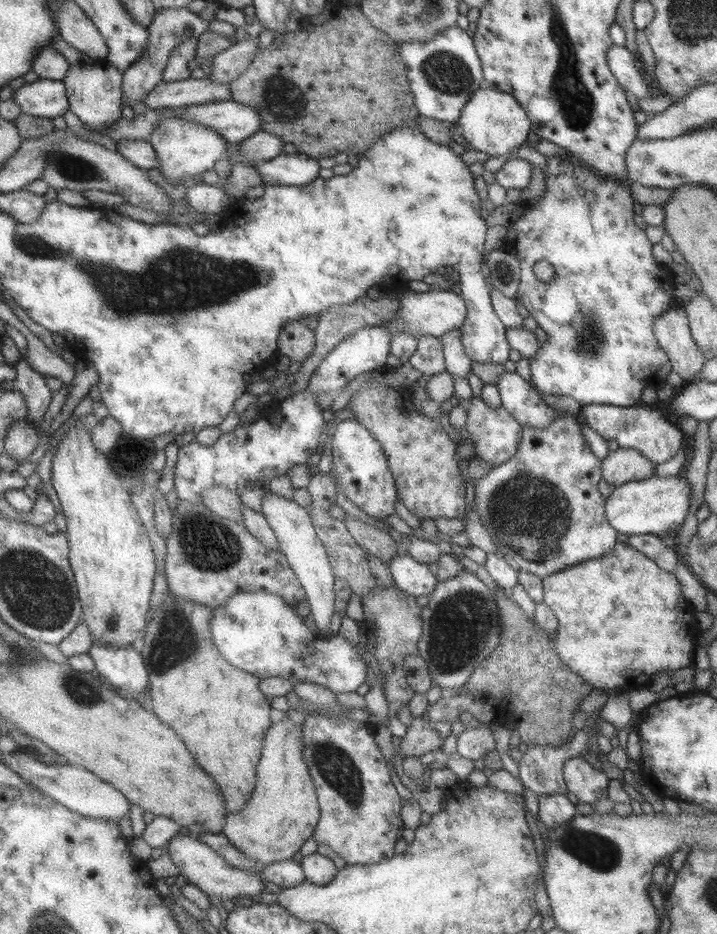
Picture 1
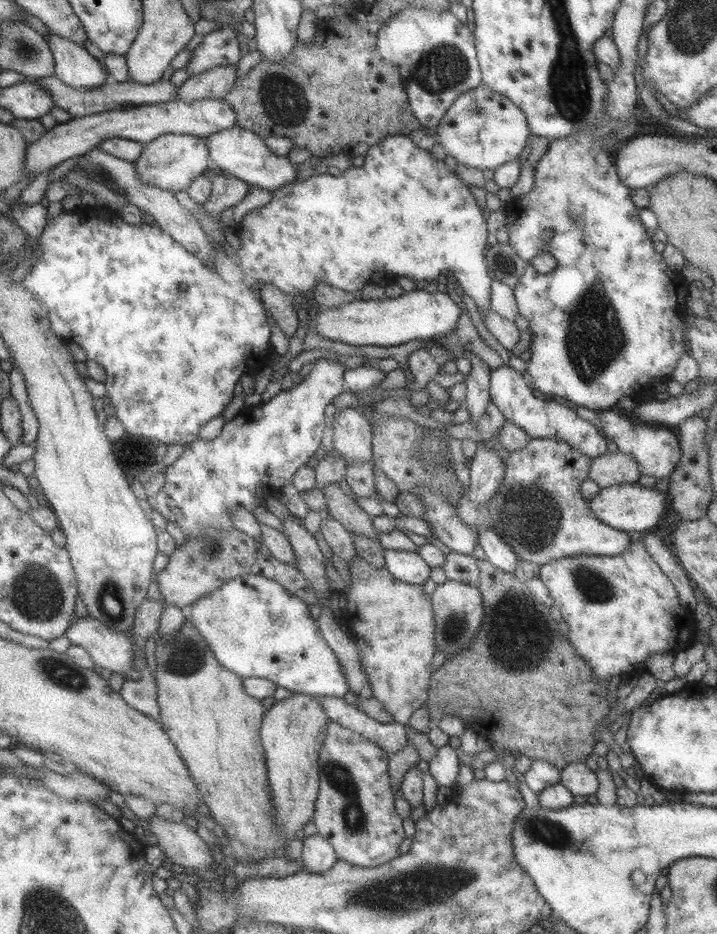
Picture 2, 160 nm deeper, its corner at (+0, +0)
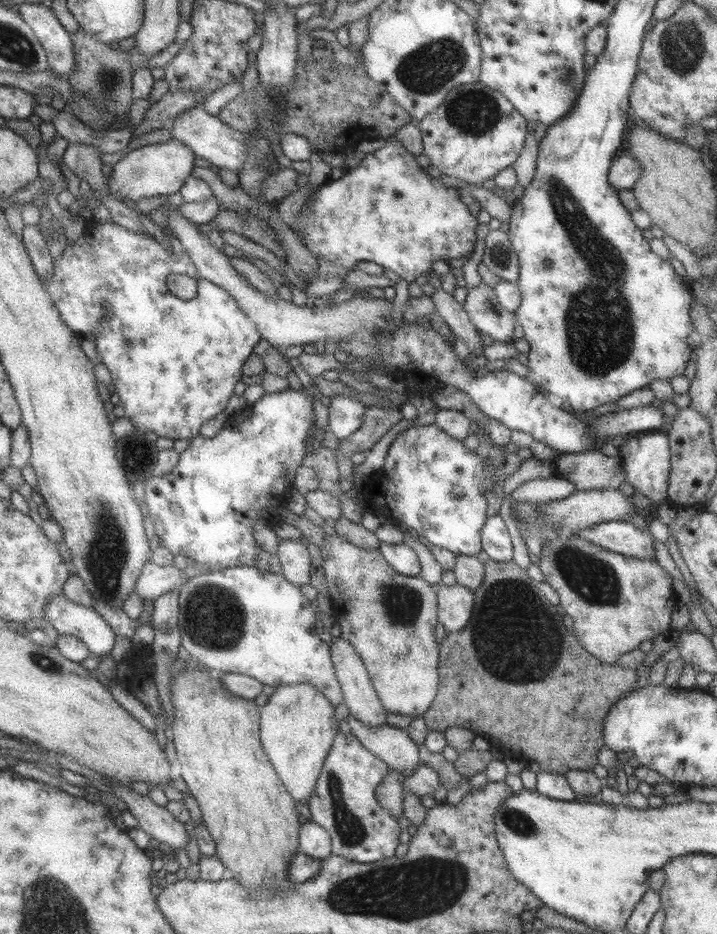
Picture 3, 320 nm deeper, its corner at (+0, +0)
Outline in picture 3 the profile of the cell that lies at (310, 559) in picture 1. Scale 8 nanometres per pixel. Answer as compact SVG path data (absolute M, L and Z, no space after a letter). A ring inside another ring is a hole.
M333 637L330 647L330 658L334 667L335 678L340 684L342 702L346 704L349 715L353 716L353 719L357 719L365 727L379 727L379 725L386 724L385 715L387 715L388 711L383 708L377 698L367 671L365 671L361 659L355 653L355 649L346 640L340 637Z

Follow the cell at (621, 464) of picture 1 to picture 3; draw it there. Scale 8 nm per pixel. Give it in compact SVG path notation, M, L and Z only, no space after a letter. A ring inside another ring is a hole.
M599 450L557 454L554 463L556 475L572 482L577 491L617 489L625 481L621 459L603 455Z

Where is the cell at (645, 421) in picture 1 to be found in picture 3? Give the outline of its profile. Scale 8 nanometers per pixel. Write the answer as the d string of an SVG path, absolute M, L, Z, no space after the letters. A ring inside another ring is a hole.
M655 431L634 434L617 449L618 457L624 465L625 481L629 482L637 494L649 498L652 504L665 505L668 496L666 490L670 473L668 436Z

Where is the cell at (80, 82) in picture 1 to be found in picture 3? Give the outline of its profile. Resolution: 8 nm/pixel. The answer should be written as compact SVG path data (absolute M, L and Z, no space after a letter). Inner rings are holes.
M21 3L18 5L18 15L25 21L25 24L33 31L39 44L44 48L48 68L58 72L64 78L73 68L73 53L70 34L59 24L57 17L43 3Z

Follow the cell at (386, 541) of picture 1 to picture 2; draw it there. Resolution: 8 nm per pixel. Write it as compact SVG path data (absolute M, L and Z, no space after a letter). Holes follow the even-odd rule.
M338 482L322 488L330 521L341 525L351 535L363 535L378 542L378 533L371 526L371 517L347 497Z

